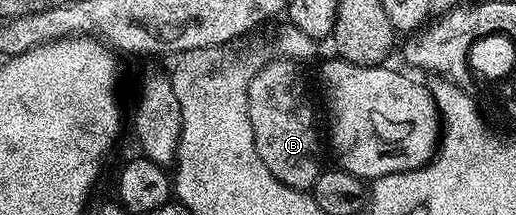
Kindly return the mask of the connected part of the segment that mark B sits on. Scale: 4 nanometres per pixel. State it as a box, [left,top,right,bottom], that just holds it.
[248,56,324,192]

